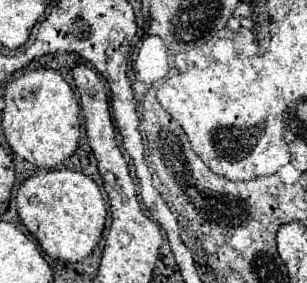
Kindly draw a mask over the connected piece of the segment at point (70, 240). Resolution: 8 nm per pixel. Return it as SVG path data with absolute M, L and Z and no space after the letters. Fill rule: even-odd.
M70 168L42 170L26 178L16 194L20 218L28 232L36 236L44 252L66 262L82 262L102 239L107 214L106 202L98 184L84 172Z

